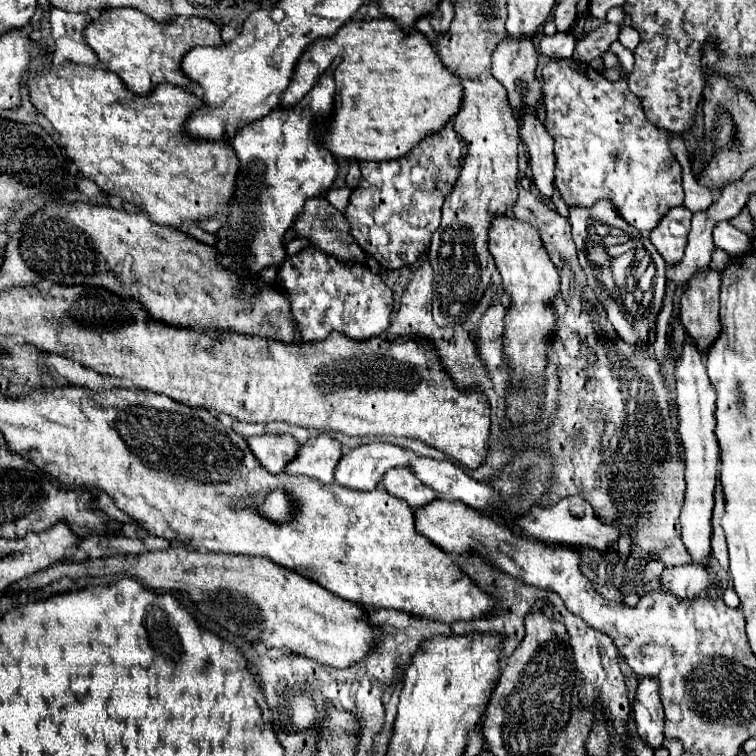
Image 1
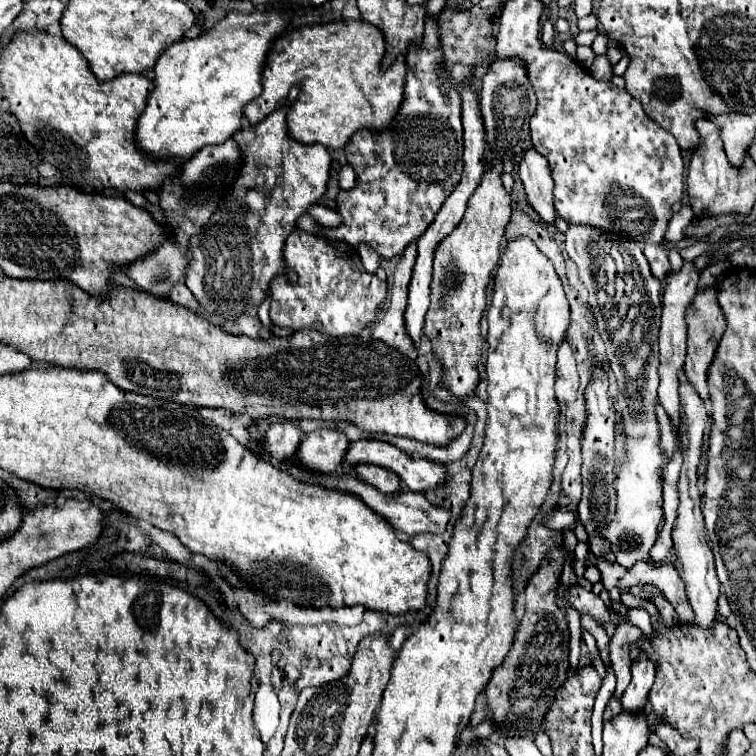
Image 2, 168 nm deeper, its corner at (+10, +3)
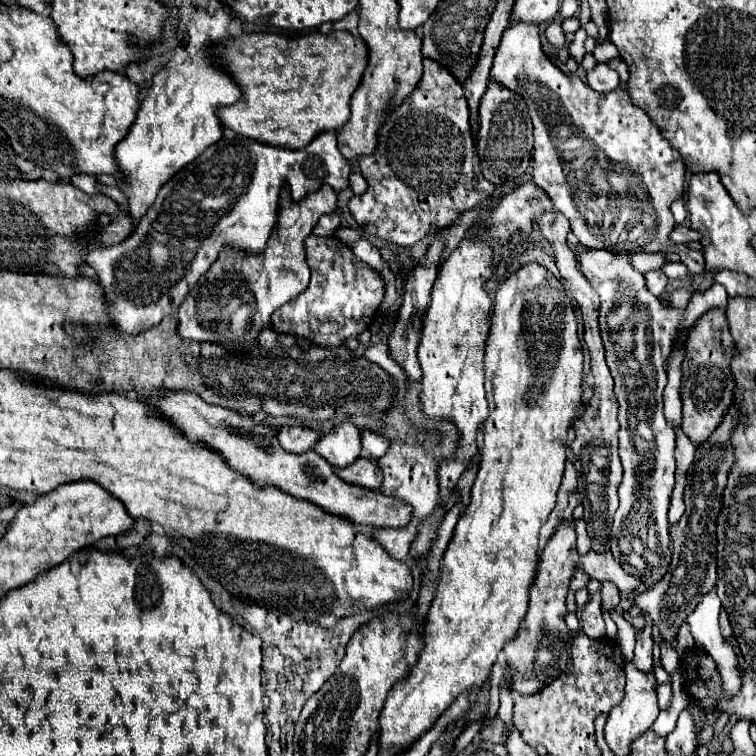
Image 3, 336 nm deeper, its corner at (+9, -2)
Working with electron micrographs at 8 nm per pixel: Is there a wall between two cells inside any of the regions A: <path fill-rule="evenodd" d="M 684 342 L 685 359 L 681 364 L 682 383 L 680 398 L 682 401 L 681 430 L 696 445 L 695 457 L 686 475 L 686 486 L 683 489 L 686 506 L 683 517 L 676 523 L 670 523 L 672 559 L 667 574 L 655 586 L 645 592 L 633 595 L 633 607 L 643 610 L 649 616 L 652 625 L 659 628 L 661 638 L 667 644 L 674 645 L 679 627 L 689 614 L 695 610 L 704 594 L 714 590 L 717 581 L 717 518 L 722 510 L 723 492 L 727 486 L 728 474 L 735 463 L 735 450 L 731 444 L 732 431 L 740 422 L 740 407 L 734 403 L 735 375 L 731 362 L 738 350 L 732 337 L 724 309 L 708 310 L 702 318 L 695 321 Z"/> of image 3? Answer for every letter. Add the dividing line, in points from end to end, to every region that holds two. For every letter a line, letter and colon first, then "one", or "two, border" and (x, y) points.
A: two, border (733, 402), (723, 414), (718, 426), (705, 441), (696, 446)

